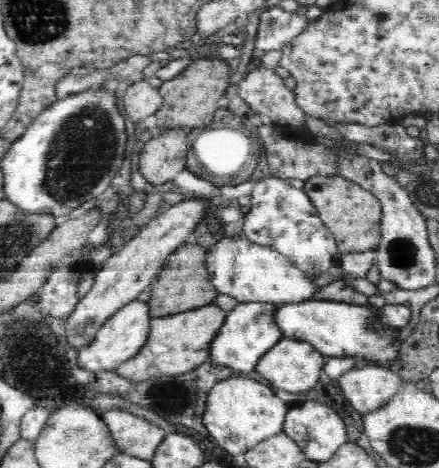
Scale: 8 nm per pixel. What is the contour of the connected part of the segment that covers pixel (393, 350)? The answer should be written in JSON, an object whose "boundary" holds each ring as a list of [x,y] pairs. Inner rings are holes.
{"boundary":[[[311,298],[303,303],[285,303],[279,305],[275,319],[277,327],[284,337],[312,344],[327,357],[367,358],[377,364],[399,358],[397,332],[391,334],[373,334],[367,326],[367,320],[375,314],[375,307],[357,306],[334,300]]]}

